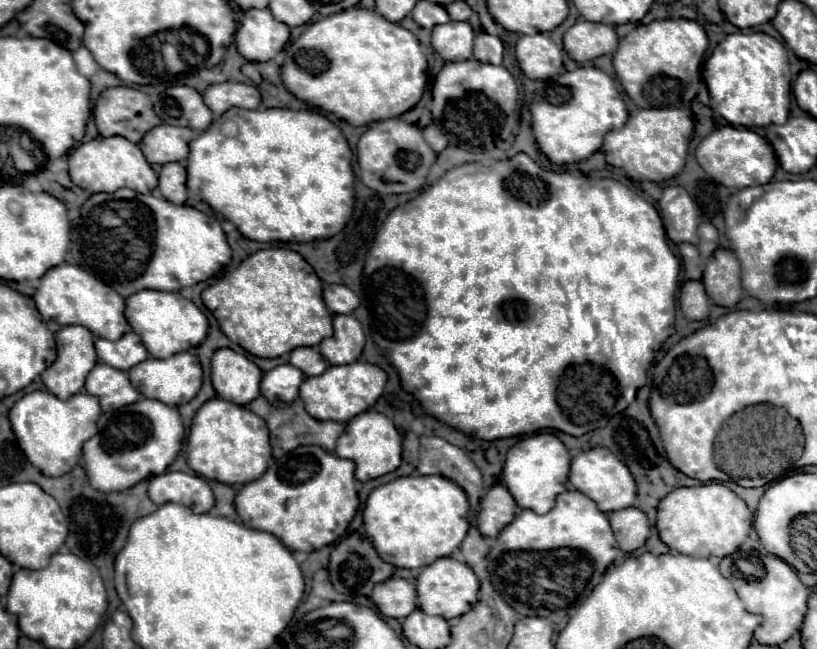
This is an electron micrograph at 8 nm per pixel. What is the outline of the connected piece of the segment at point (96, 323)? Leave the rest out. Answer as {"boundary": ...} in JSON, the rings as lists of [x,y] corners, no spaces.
{"boundary":[[[61,263],[43,275],[39,289],[33,295],[37,311],[45,321],[53,319],[59,325],[81,325],[87,327],[93,335],[103,339],[119,339],[127,331],[125,319],[125,299],[113,289],[95,279],[81,267]]]}

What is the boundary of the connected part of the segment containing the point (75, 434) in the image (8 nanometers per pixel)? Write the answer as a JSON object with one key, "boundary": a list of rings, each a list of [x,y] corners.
{"boundary":[[[33,391],[21,397],[9,411],[11,429],[17,437],[17,445],[31,461],[47,477],[63,477],[71,469],[77,467],[81,459],[81,449],[91,435],[95,435],[97,419],[101,415],[99,399],[91,399],[87,393],[77,393],[67,401],[61,401],[49,391]]]}

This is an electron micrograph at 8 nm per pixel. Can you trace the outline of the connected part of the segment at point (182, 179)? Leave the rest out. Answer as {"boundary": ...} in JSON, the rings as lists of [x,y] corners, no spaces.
{"boundary":[[[167,163],[159,173],[159,191],[161,195],[175,203],[183,205],[187,199],[187,171],[181,163]]]}

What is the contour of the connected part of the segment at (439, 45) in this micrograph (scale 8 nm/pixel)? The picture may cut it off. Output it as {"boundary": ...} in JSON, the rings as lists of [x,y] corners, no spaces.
{"boundary":[[[467,21],[435,25],[431,45],[443,61],[463,61],[473,57],[473,29]]]}

